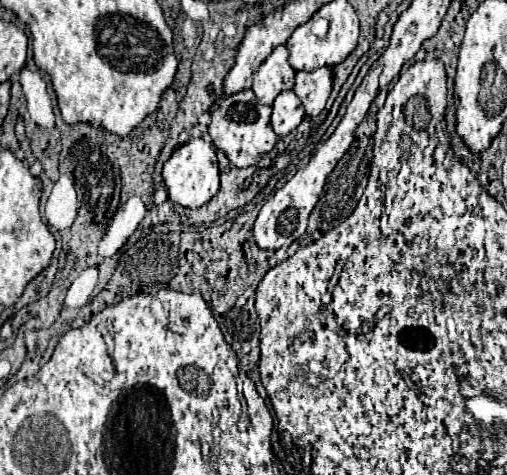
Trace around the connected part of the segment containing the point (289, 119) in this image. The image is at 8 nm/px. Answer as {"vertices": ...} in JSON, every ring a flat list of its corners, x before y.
{"vertices":[[292,90,280,92,274,98,274,104,272,104,272,128,274,128,276,136,290,134,294,128,298,128,302,118,304,118,302,102,298,100,298,96]]}

